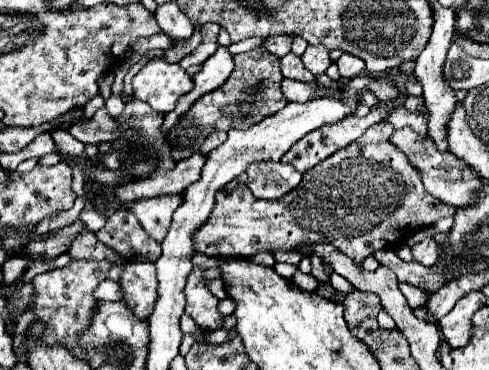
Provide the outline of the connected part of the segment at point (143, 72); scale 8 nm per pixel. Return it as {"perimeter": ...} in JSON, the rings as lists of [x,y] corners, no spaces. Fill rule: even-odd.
{"perimeter":[[[153,58],[133,78],[133,88],[135,98],[147,102],[155,112],[167,114],[175,108],[179,96],[193,88],[193,82],[179,64]]]}

